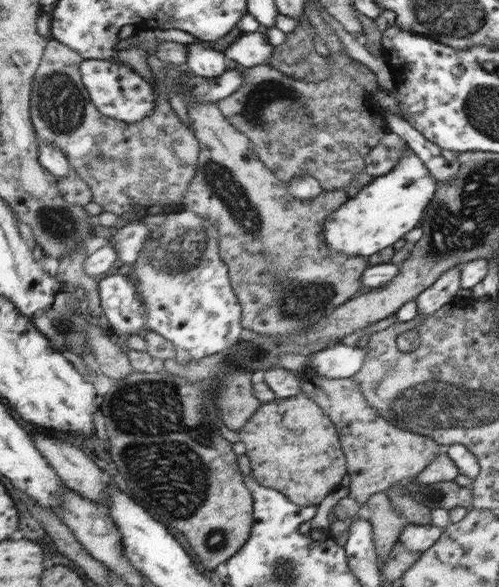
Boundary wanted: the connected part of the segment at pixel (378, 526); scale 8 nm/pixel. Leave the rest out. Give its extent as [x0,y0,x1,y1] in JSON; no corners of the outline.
[366,490,410,571]

